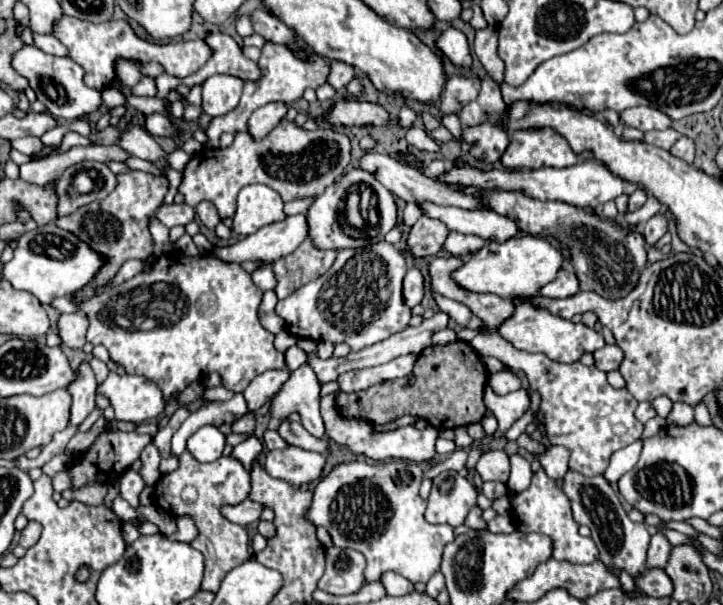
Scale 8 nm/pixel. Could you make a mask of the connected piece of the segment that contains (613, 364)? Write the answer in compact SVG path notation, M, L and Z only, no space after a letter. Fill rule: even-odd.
M606 344L604 348L596 350L594 352L594 360L596 360L596 368L602 370L602 372L610 372L610 370L616 370L622 362L624 354L620 350L618 344Z

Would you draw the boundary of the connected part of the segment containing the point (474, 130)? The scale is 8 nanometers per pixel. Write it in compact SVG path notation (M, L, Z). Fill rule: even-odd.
M486 122L464 128L462 140L470 144L470 154L484 162L498 162L510 142L508 134L500 126Z

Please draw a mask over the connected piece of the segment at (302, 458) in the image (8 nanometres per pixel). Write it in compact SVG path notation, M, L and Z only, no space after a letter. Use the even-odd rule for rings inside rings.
M288 446L284 450L270 450L264 460L264 468L272 478L280 478L292 486L304 486L322 476L326 456Z

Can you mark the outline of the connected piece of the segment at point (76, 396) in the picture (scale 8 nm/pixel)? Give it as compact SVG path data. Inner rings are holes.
M82 362L76 370L76 380L68 384L68 392L72 396L72 416L70 424L82 424L84 418L94 410L96 406L96 378L90 368L90 362Z

